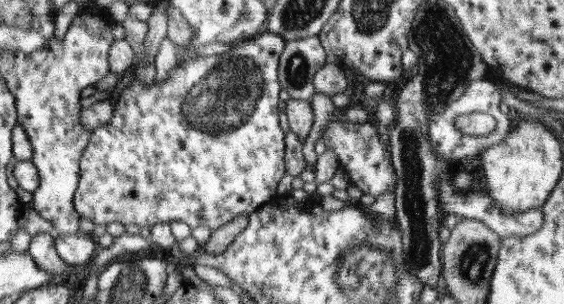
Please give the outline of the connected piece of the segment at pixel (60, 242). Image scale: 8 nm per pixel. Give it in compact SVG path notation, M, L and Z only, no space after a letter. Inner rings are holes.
M66 233L58 235L54 239L58 257L70 267L86 264L95 258L97 245L91 234Z

